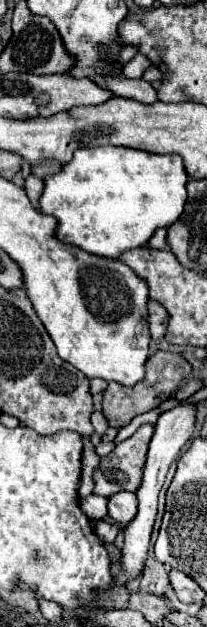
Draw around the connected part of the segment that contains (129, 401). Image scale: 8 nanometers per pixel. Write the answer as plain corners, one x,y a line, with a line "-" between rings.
158,351
156,355
152,355
146,363
146,377
142,381
138,381
138,385
130,387
130,389
122,389
122,385
114,385
110,383
104,391
104,399
102,399
102,413
108,421
110,427
124,427
132,421
132,417
140,415
140,413
146,413
150,409
156,409
162,401
166,401
172,391
190,377
190,363
182,357
182,355
172,355
172,353
166,353
166,351

